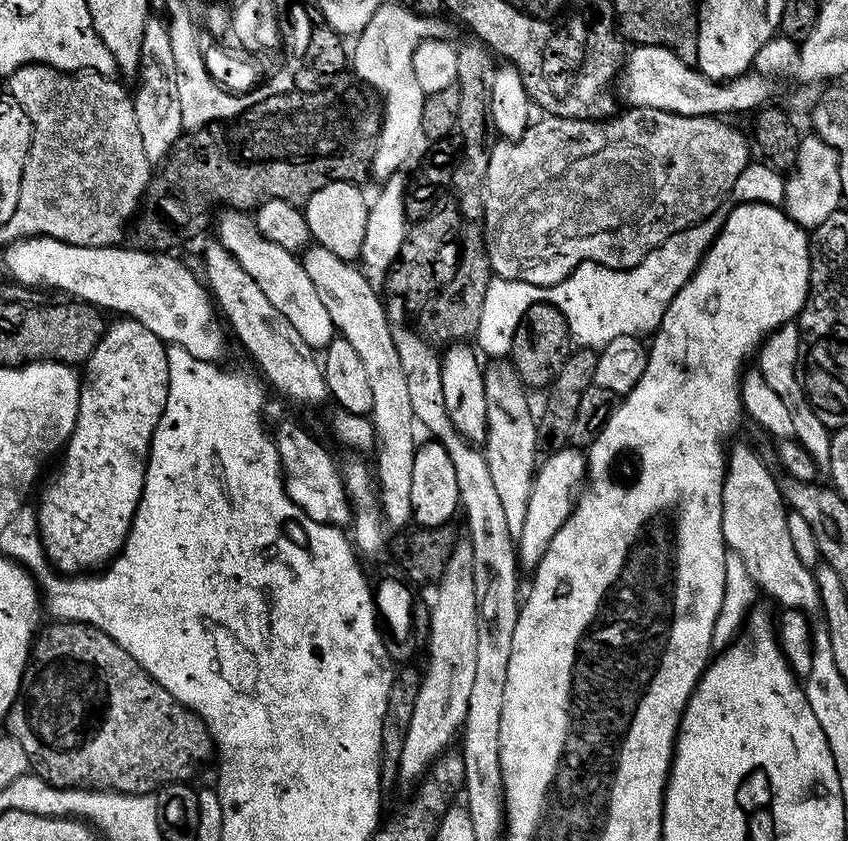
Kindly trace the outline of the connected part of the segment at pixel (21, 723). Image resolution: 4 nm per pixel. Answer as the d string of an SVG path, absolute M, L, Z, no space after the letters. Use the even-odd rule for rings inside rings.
M52 622L49 628L35 637L32 651L26 665L26 696L28 692L28 708L23 702L13 704L8 712L6 721L7 731L26 749L31 771L41 776L48 784L56 788L84 788L87 790L103 790L105 792L123 792L126 796L139 796L153 791L155 784L168 784L171 780L188 780L196 772L200 760L208 755L213 755L214 741L212 733L208 731L203 720L192 709L172 697L168 691L157 682L114 638L110 638L107 632L98 630L89 624L78 624L75 622Z

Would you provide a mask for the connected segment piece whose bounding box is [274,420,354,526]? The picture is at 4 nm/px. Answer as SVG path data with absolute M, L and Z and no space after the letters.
M284 420L274 428L276 449L280 455L283 475L286 477L288 496L314 522L347 525L353 517L353 506L349 501L348 492L344 488L344 479L338 464L332 461L332 456L303 428L292 420Z

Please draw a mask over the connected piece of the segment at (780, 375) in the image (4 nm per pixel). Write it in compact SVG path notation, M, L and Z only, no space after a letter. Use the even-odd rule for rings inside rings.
M795 323L786 324L776 329L765 339L758 349L758 367L762 378L766 378L766 386L786 402L790 414L794 418L795 439L800 446L807 450L809 456L817 465L824 466L828 463L830 454L830 442L832 437L830 430L816 415L808 405L808 399L804 397L804 391L800 389L800 378L796 363L798 362L798 346L800 345L800 330Z

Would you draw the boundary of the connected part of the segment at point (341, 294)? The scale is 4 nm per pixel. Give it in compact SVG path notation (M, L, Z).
M314 244L302 256L306 274L314 284L318 296L328 304L328 313L332 318L335 331L354 346L354 354L362 358L366 366L366 376L370 378L370 392L374 394L370 419L375 428L375 443L378 445L374 480L378 485L379 507L382 516L396 528L404 528L412 520L410 502L410 473L414 470L414 454L418 440L412 437L414 419L410 406L409 387L406 384L405 371L394 344L394 328L388 321L385 301L380 301L378 293L372 289L359 267L349 261L338 258L333 251Z

